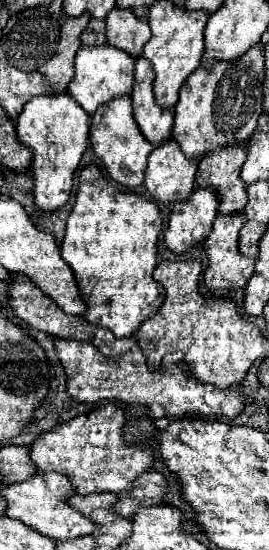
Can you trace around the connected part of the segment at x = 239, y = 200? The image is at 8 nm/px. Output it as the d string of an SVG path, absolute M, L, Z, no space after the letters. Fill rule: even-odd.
M221 147L207 153L197 167L195 181L203 189L215 189L219 199L219 215L241 213L247 205L247 185L241 181L241 165L245 163L247 147Z

